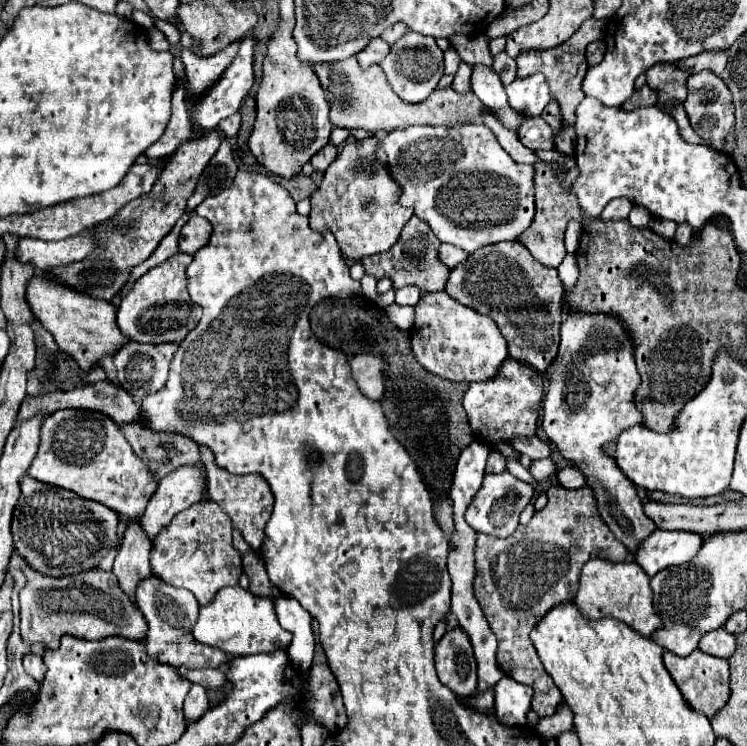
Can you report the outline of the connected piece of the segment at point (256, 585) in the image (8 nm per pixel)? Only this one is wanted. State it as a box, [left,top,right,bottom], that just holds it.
[233,530,281,598]

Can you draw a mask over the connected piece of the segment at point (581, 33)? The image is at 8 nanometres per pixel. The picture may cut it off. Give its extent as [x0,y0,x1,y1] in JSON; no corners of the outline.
[515,20,605,124]

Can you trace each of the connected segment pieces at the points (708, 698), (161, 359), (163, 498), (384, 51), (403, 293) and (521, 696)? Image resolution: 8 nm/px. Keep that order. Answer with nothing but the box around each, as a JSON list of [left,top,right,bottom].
[[663,650,729,718],[115,342,177,400],[139,466,205,540],[357,38,389,68],[395,286,421,306],[495,676,533,726]]

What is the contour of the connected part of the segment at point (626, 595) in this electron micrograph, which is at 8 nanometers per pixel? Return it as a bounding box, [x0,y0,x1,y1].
[575,558,661,636]

